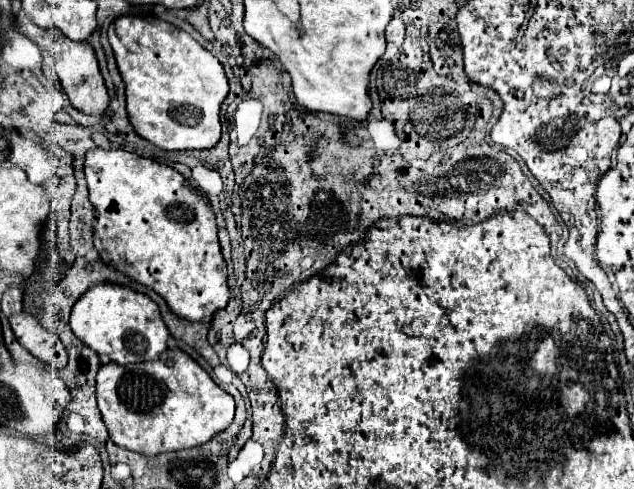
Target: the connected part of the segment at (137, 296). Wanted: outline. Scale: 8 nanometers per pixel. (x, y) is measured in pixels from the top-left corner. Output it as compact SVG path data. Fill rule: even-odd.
M99 283L87 289L71 311L73 333L97 355L107 355L119 365L155 361L167 349L169 329L153 299L115 283Z

